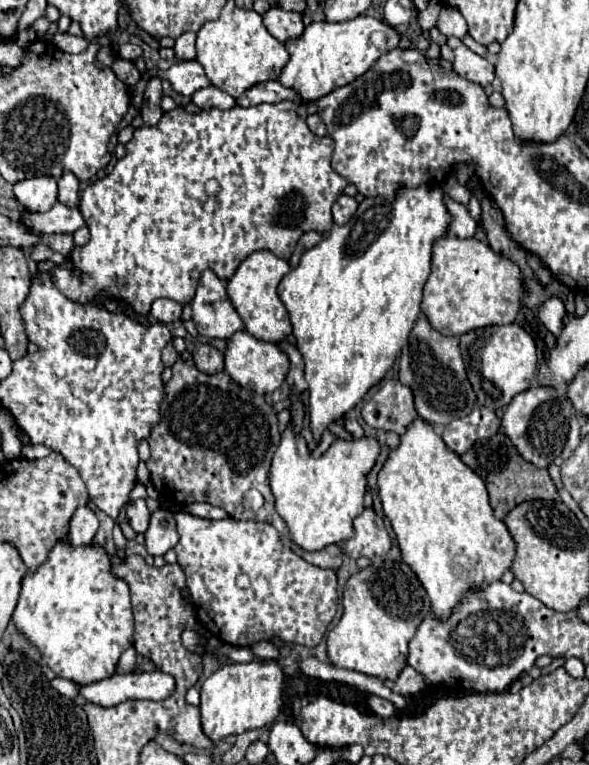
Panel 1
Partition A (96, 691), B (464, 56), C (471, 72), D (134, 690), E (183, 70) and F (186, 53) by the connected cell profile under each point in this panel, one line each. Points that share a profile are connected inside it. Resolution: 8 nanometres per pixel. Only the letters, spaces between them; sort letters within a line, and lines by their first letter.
A D
B C
E
F

